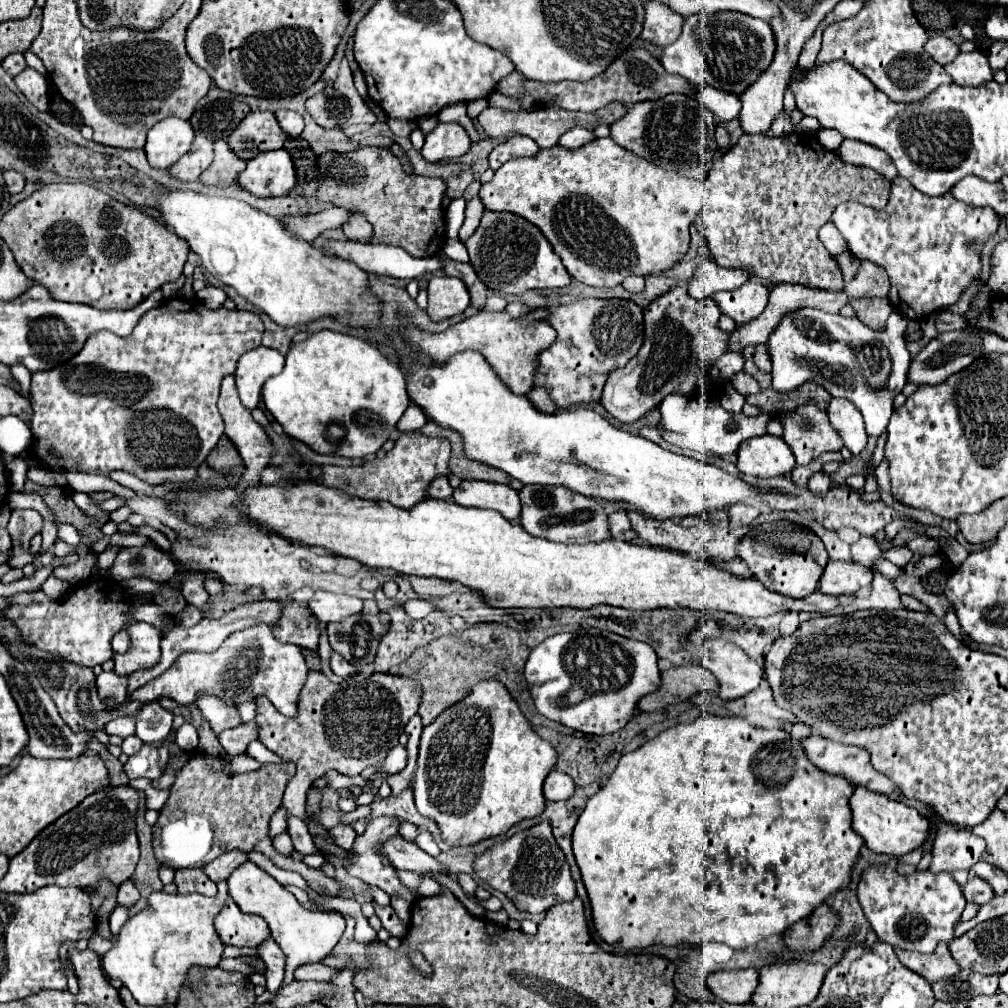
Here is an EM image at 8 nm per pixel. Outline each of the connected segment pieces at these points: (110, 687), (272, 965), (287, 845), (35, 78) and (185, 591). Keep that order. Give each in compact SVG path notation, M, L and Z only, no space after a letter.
M102 672L96 678L96 688L98 688L98 698L102 702L114 700L116 704L126 702L126 676L116 676L114 672Z
M268 938L262 946L258 946L258 950L260 950L260 958L266 964L266 980L268 980L266 988L274 992L282 986L284 970L286 970L286 956L272 938Z
M284 834L284 836L276 836L276 840L272 842L272 846L276 848L278 854L284 854L284 856L290 856L290 854L294 852L294 848L292 848L292 840L290 840L288 834Z
M26 68L14 78L14 82L34 108L38 108L40 112L48 110L48 96L46 96L48 88L44 76L40 76L34 68Z
M184 572L182 574L182 596L186 598L188 604L194 604L198 608L206 608L208 604L208 594L202 586L204 574L200 572Z

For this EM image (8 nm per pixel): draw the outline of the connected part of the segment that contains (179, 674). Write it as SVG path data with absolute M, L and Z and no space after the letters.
M254 624L246 630L230 634L216 652L180 654L164 674L134 690L130 698L142 704L158 698L172 698L178 704L188 706L194 704L202 694L208 694L218 696L224 704L238 706L246 700L266 696L281 714L292 718L297 715L298 694L306 684L306 676L308 666L302 650L294 644L280 644L268 624Z

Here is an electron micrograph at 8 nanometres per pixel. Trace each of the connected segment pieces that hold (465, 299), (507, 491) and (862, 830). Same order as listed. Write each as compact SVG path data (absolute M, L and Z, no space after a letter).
M434 276L428 284L428 316L430 320L446 320L462 314L470 306L468 290L462 280L450 276Z
M464 480L454 490L454 502L460 506L496 510L506 520L516 520L520 516L518 492L504 484L500 486L500 484L492 484L492 482Z
M856 786L850 796L850 810L852 810L852 828L864 838L866 846L872 852L890 854L890 856L904 856L914 848L920 848L928 836L928 820L918 814L918 810L908 808L896 800L880 792L872 792L864 786Z

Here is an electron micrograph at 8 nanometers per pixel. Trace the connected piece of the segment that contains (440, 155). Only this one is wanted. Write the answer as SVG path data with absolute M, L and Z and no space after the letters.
M436 124L436 128L426 136L420 152L428 162L440 162L464 156L470 150L470 144L472 142L460 124Z

